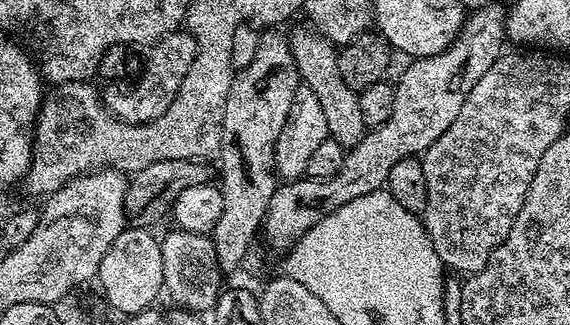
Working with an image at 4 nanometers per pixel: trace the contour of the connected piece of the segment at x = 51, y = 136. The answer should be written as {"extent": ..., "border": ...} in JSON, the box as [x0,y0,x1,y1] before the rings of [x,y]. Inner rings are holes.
{"extent":[24,81,170,197],"border":[[[88,81],[57,84],[47,92],[38,111],[29,171],[24,180],[30,192],[45,197],[62,188],[67,181],[90,171],[111,169],[142,173],[158,161],[170,161],[170,155],[158,155],[158,139],[154,139],[154,127],[158,127],[158,122],[155,119],[148,123],[120,123],[98,102],[99,97],[97,86]]]}

